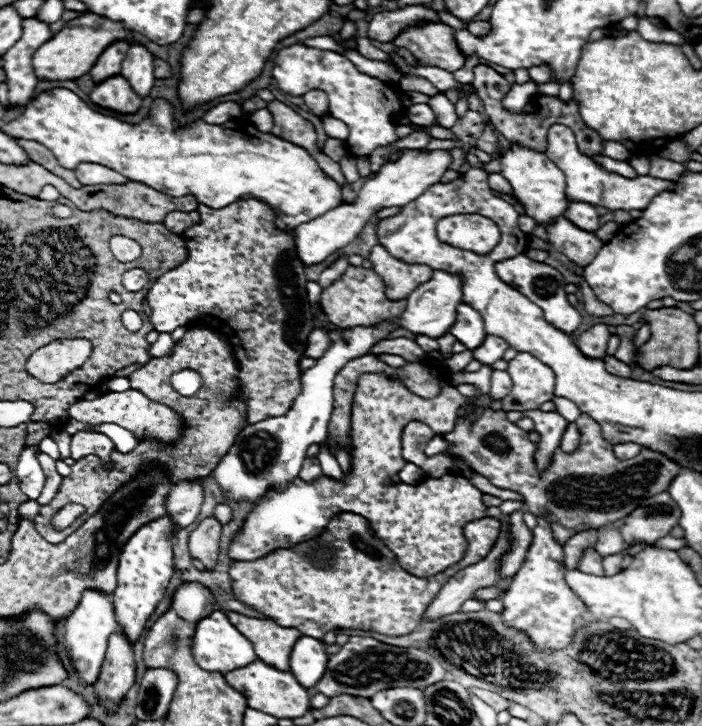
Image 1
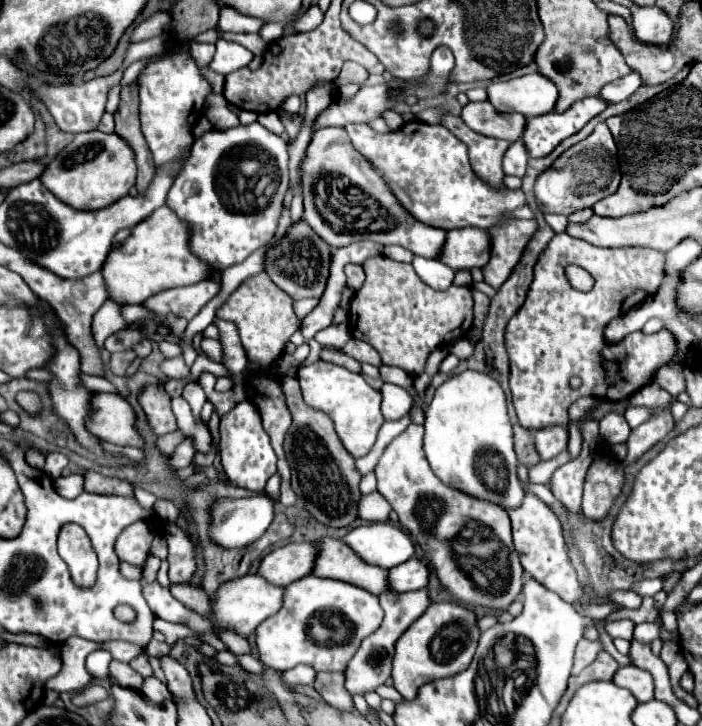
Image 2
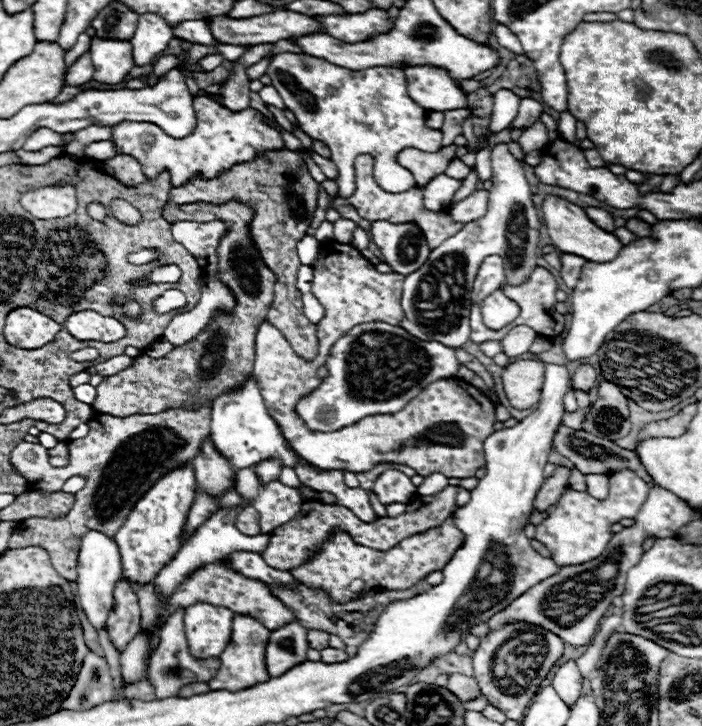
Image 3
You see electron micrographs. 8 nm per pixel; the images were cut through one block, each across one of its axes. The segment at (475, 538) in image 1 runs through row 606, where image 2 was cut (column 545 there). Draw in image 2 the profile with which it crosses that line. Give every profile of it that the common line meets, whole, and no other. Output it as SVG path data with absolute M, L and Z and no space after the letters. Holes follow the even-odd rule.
M556 234L546 252L540 256L534 268L534 282L530 286L528 298L524 306L512 316L508 330L506 330L506 348L510 352L510 388L512 388L512 402L518 414L518 420L524 428L538 430L548 428L554 424L568 424L568 408L574 400L582 396L596 396L608 398L612 402L630 398L636 390L650 384L656 370L662 364L668 364L674 358L674 334L672 332L656 332L656 334L642 334L634 332L628 334L624 340L616 344L608 344L604 340L606 324L626 314L630 308L640 304L646 296L658 292L664 280L664 254L648 250L648 248L598 248L586 244L584 240L572 238L568 234ZM568 264L578 264L580 268L588 270L594 278L594 286L590 292L580 292L570 286L564 268ZM580 376L582 386L570 388L570 378Z

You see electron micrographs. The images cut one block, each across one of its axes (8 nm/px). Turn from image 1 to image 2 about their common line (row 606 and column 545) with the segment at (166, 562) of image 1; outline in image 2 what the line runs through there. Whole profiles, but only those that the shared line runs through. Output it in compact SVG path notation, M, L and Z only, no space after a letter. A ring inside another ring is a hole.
M600 96L586 98L570 106L566 112L548 112L536 118L530 118L522 140L532 158L550 154L564 138L578 132L588 120L606 110L608 102Z

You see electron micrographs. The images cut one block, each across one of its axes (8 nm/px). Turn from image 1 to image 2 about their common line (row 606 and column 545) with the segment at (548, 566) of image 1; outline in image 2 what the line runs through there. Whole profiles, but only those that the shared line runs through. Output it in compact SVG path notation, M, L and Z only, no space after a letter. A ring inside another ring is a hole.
M526 494L522 504L508 512L512 520L512 538L516 552L520 554L522 568L536 582L544 584L548 590L556 592L566 602L576 602L580 598L580 584L576 572L568 560L568 550L562 538L562 526L558 516L534 494Z

